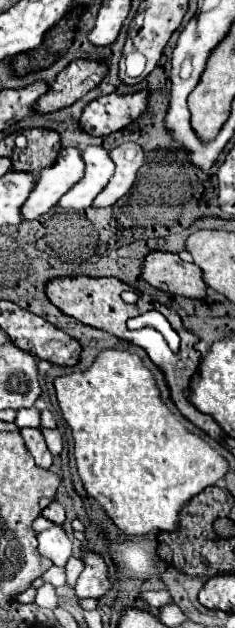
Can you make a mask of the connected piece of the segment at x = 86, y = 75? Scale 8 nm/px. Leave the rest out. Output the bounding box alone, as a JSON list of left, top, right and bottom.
[37,60,107,114]

